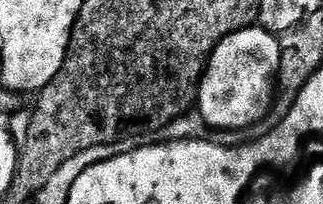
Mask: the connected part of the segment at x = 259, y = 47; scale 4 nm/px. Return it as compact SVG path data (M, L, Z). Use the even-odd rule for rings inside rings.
M254 24L248 26L246 30L240 30L234 34L229 34L224 38L218 46L213 49L213 54L209 57L209 62L205 66L205 75L201 77L201 87L197 89L197 101L195 103L196 109L199 111L201 118L204 120L206 127L212 128L214 126L217 130L241 130L244 126L253 126L265 113L269 110L269 105L273 102L273 86L275 90L275 83L279 78L279 71L281 68L281 44L278 35L271 34L267 30L261 29L260 25Z

